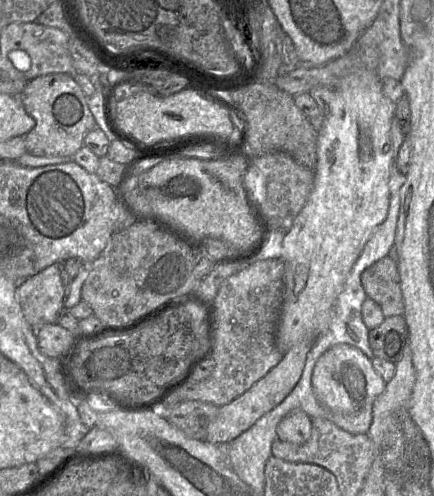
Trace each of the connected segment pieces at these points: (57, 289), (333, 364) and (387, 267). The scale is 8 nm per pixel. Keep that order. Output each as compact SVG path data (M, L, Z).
M59 264L50 265L19 282L15 295L31 327L38 329L46 324L55 324L66 299Z
M337 344L328 349L319 357L313 368L312 388L317 399L340 413L351 414L372 405L385 389L385 385L371 360L358 348L348 344Z
M385 256L363 272L361 281L366 295L377 303L385 317L403 316L404 301L396 261Z

